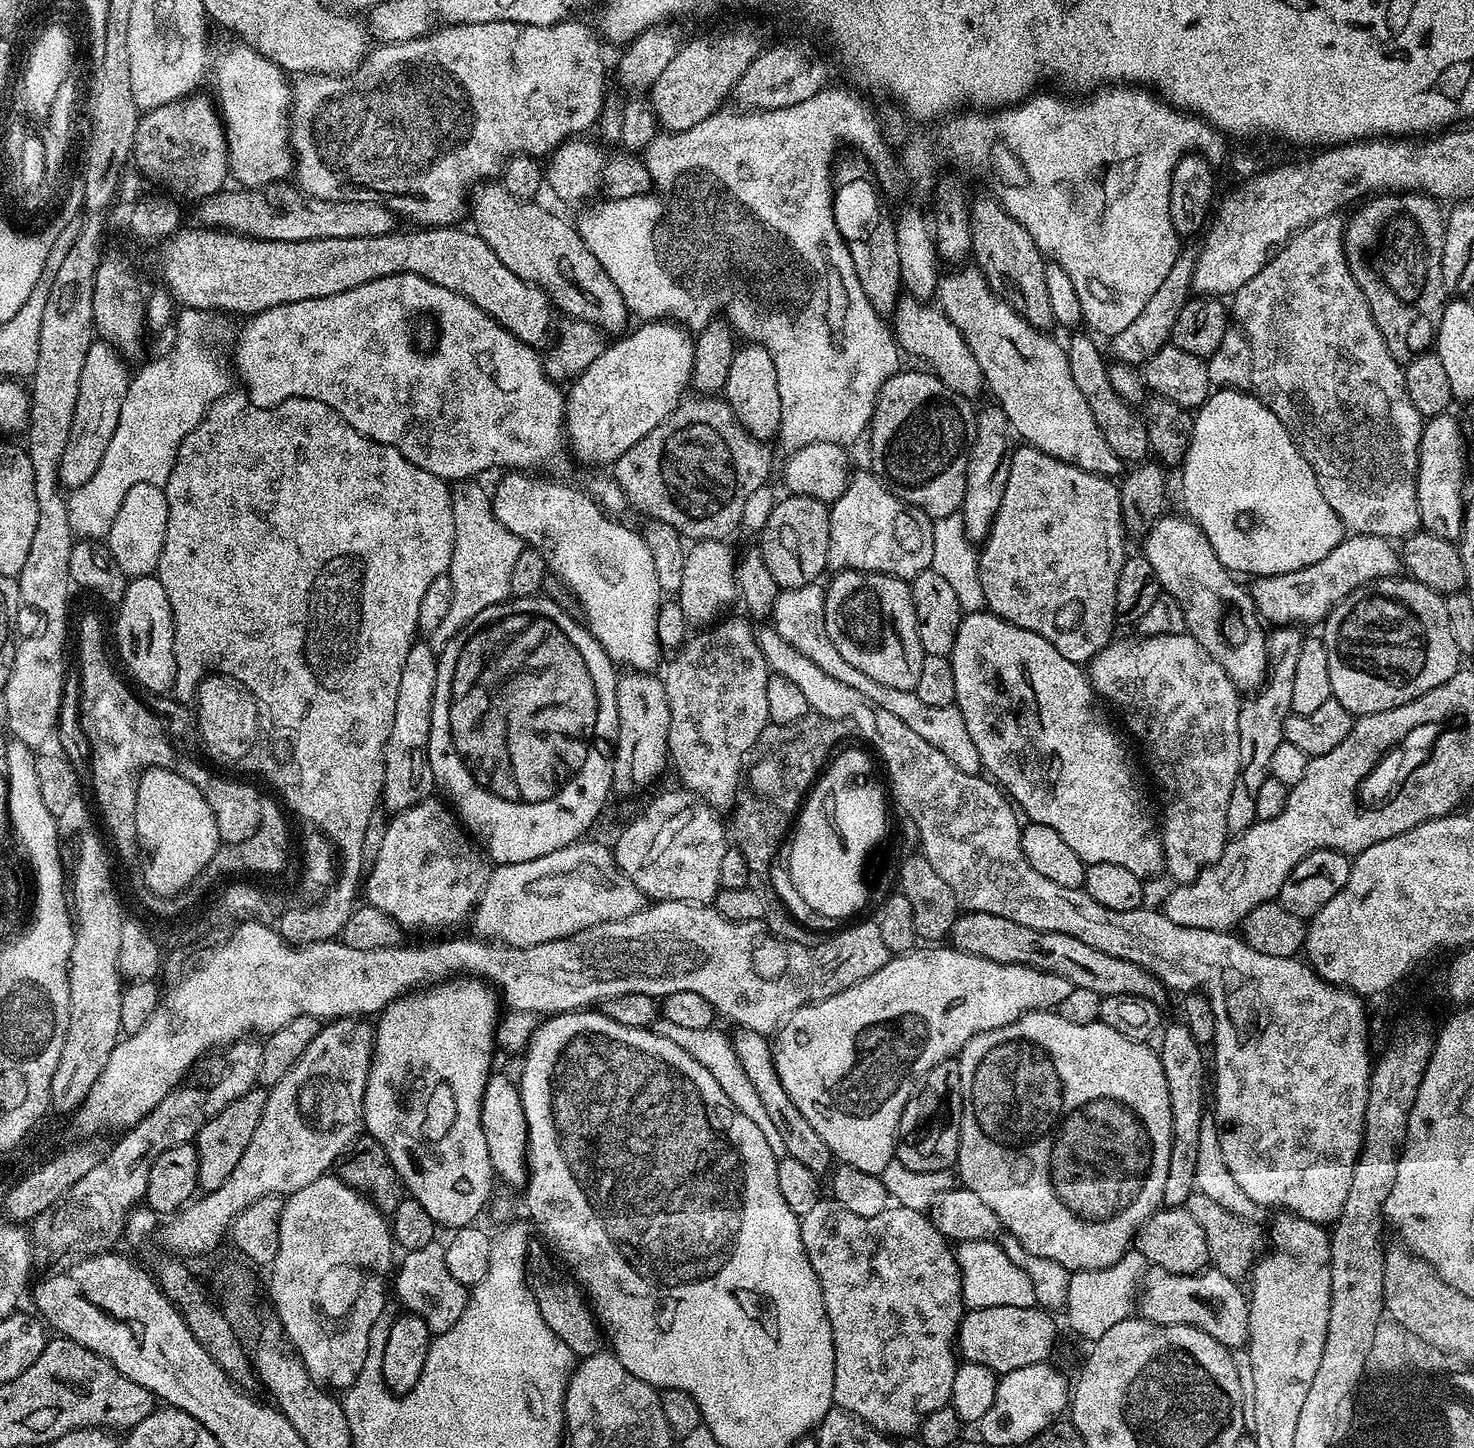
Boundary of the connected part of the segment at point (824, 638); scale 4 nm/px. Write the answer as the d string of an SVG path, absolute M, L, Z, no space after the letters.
M823 583L807 584L797 588L785 588L778 594L778 598L772 607L770 617L771 627L775 628L778 635L786 638L794 650L806 654L822 674L830 674L830 678L838 678L838 682L846 682L846 686L854 686L858 694L862 694L869 702L876 704L882 710L890 710L898 722L906 722L914 734L926 738L934 750L942 750L958 770L962 770L971 776L981 775L982 758L978 758L978 749L974 747L974 741L966 730L966 722L962 718L959 708L955 706L926 706L922 698L916 696L915 691L903 692L894 690L890 686L882 686L874 682L874 678L866 678L862 670L850 666L842 654L838 654L834 642L830 642L830 634L826 634L826 610L824 609L824 593L826 591Z

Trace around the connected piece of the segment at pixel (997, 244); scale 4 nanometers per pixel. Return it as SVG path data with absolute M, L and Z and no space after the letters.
M995 195L980 196L971 201L968 229L972 235L972 256L975 267L986 278L995 296L1006 301L1026 322L1036 328L1048 330L1053 327L1050 298L1046 291L1046 257L1026 234L1026 226L1006 211Z

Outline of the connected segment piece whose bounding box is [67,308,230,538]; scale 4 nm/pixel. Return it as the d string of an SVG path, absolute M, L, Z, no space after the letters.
M184 308L175 317L176 341L172 349L165 356L144 364L135 369L129 379L126 398L122 402L122 414L118 418L118 430L114 430L114 438L110 438L110 446L106 446L106 454L94 470L94 478L82 486L71 489L68 501L68 517L70 530L76 538L104 538L107 537L110 526L114 522L114 514L118 514L118 506L122 506L122 498L126 498L130 486L138 486L138 482L165 485L170 478L170 470L176 465L176 451L182 446L186 434L202 422L208 413L208 407L218 398L222 398L229 391L228 372L216 353L215 340L220 336L219 315L212 312L199 312L196 308Z

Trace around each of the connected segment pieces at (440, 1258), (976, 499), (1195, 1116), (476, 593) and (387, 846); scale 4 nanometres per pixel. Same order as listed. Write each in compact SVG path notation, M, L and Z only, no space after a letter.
M433 1242L433 1244L430 1246L421 1246L421 1248L418 1250L410 1250L409 1252L404 1252L402 1258L404 1258L404 1261L402 1261L401 1264L399 1261L398 1267L394 1272L394 1296L397 1296L397 1298L400 1299L400 1304L402 1307L404 1307L401 1309L403 1309L405 1313L417 1316L418 1318L422 1318L422 1322L426 1322L426 1326L433 1334L439 1334L456 1327L458 1318L462 1318L462 1314L466 1310L470 1292L469 1289L462 1286L462 1282L458 1282L453 1278L453 1276L450 1274L450 1270L446 1270L446 1254L444 1253L444 1244L440 1242Z
M989 402L976 414L976 433L968 451L966 462L966 490L960 507L960 517L966 526L966 538L973 542L988 539L998 506L1002 506L1002 494L1006 494L1006 478L1010 478L1012 452L1008 448L1010 429L1006 414L999 404Z
M1182 1022L1163 1029L1158 1043L1163 1074L1166 1077L1167 1094L1170 1098L1171 1110L1171 1148L1169 1169L1163 1207L1182 1208L1196 1190L1199 1135L1202 1118L1206 1114L1204 1108L1204 1058L1202 1046L1197 1042L1189 1028Z
M479 479L457 480L451 485L452 509L454 510L454 554L447 570L452 580L450 610L446 618L430 633L430 643L437 654L444 651L453 638L465 628L486 606L494 606L509 599L510 570L514 561L526 547L513 532L506 530L492 513L492 498L489 489L480 485Z
M429 798L389 819L378 856L367 869L362 892L368 895L369 905L388 915L401 929L452 928L472 916L489 873L485 853L473 843L449 805Z

